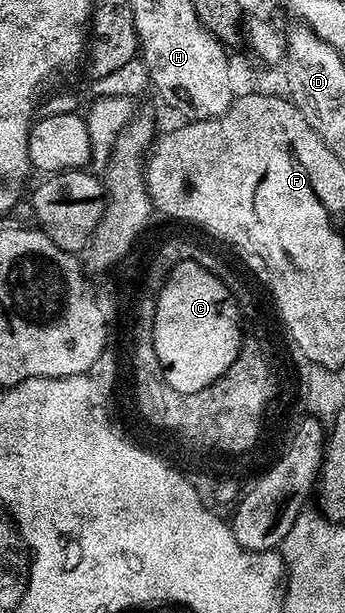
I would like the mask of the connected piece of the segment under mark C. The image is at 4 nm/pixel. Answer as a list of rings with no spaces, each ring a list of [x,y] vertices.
[[[182,262],[170,271],[165,286],[157,298],[156,318],[153,320],[154,348],[160,361],[162,376],[182,394],[196,393],[208,385],[214,384],[234,364],[239,354],[242,339],[242,323],[239,308],[224,286],[224,280],[215,273],[207,271],[198,263]]]

